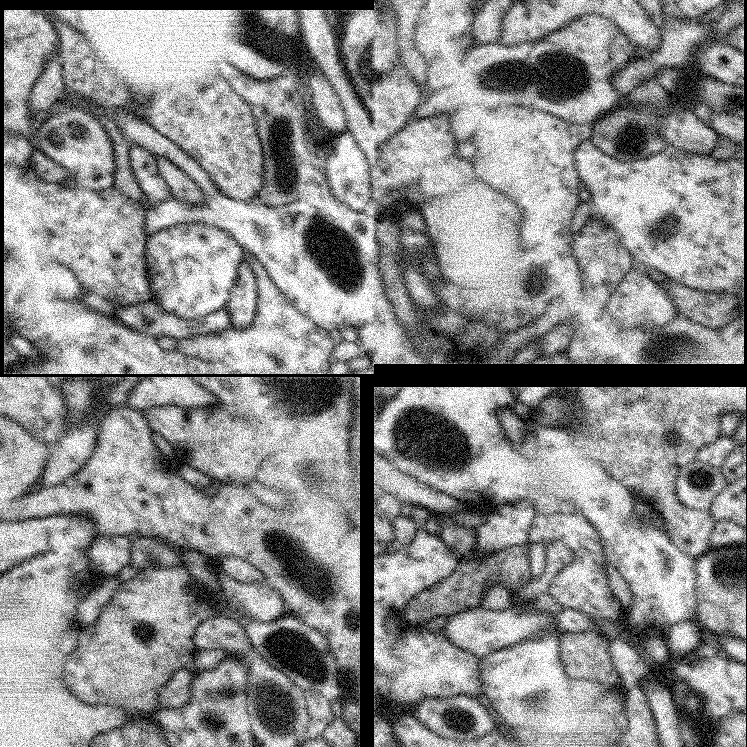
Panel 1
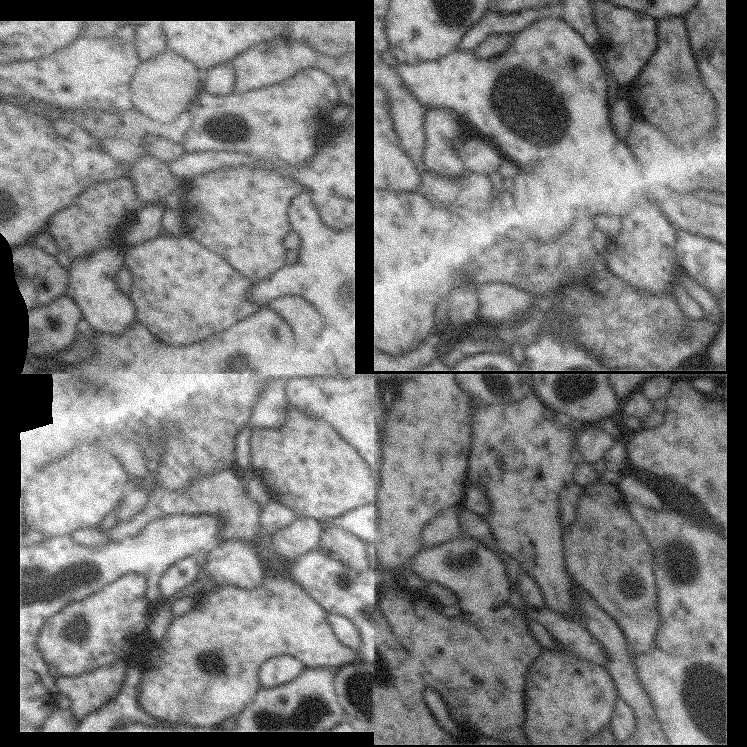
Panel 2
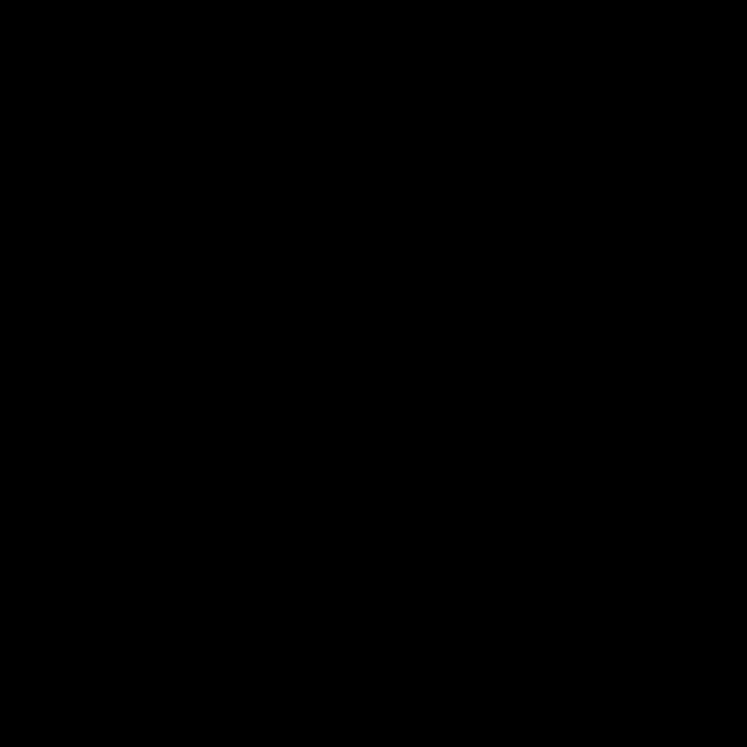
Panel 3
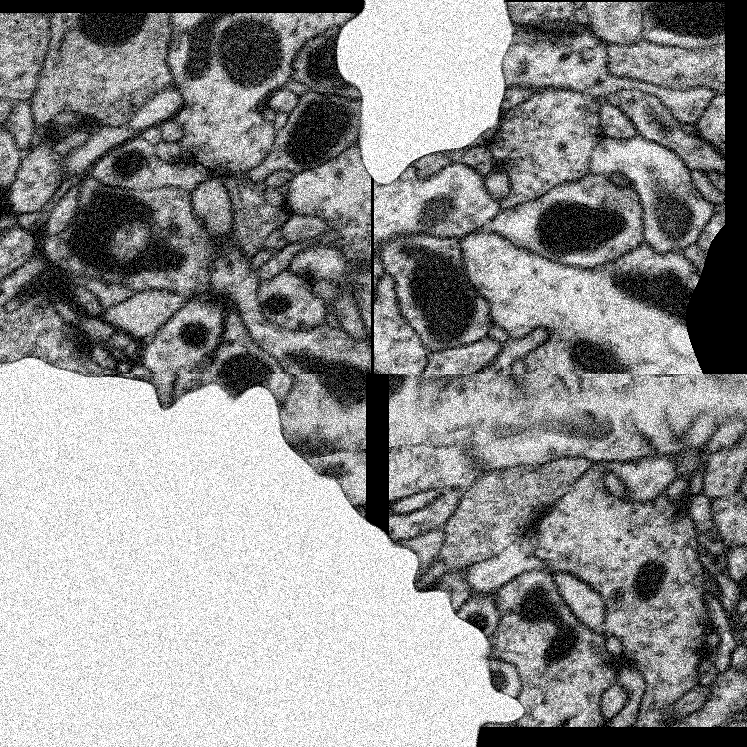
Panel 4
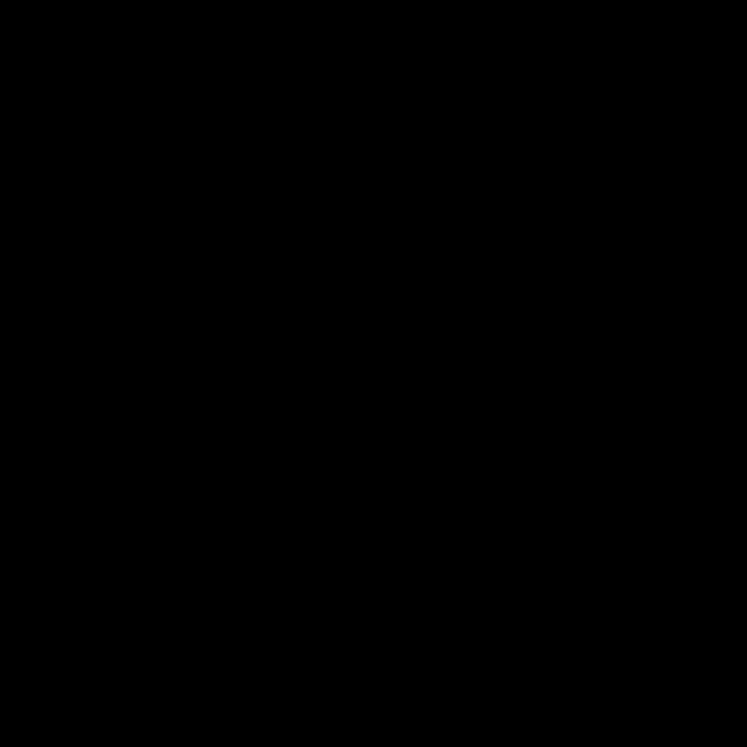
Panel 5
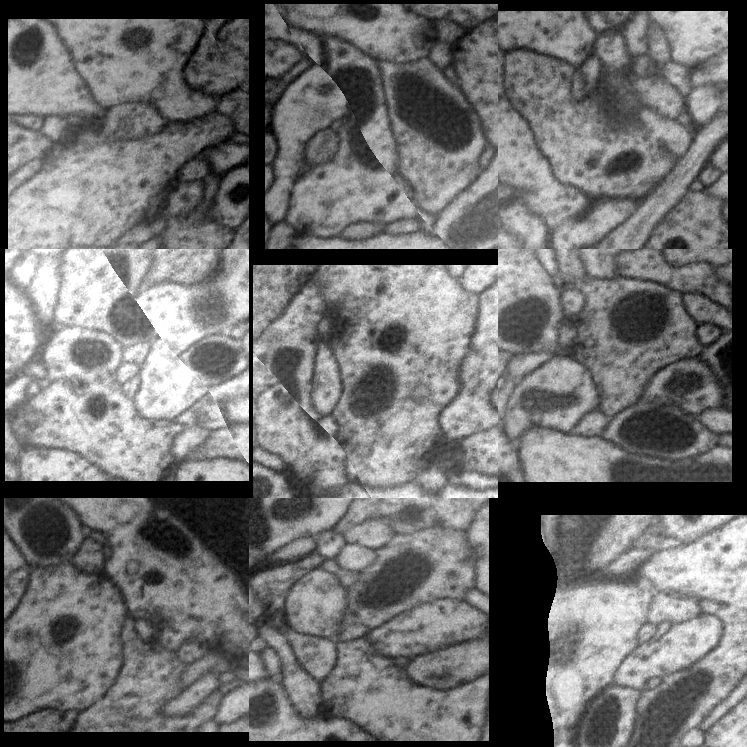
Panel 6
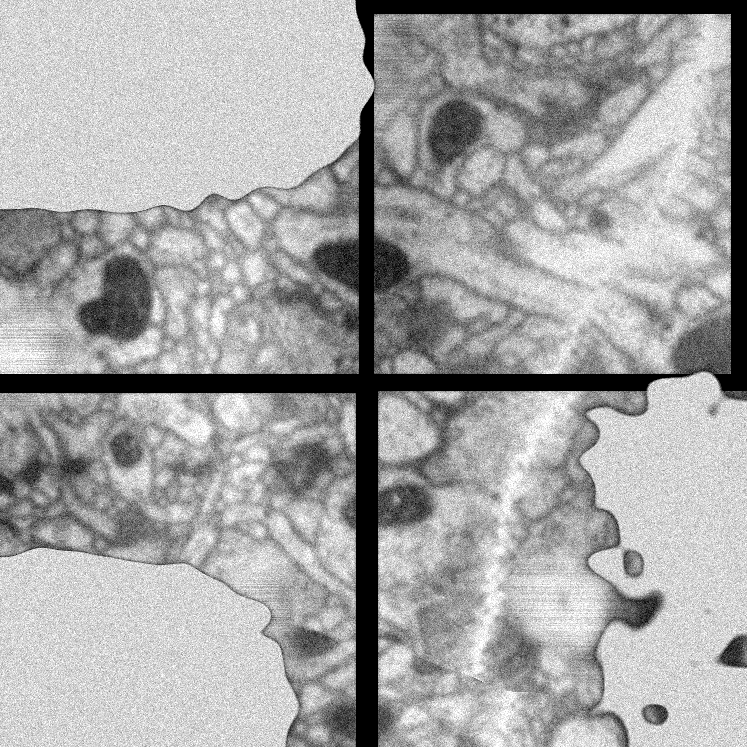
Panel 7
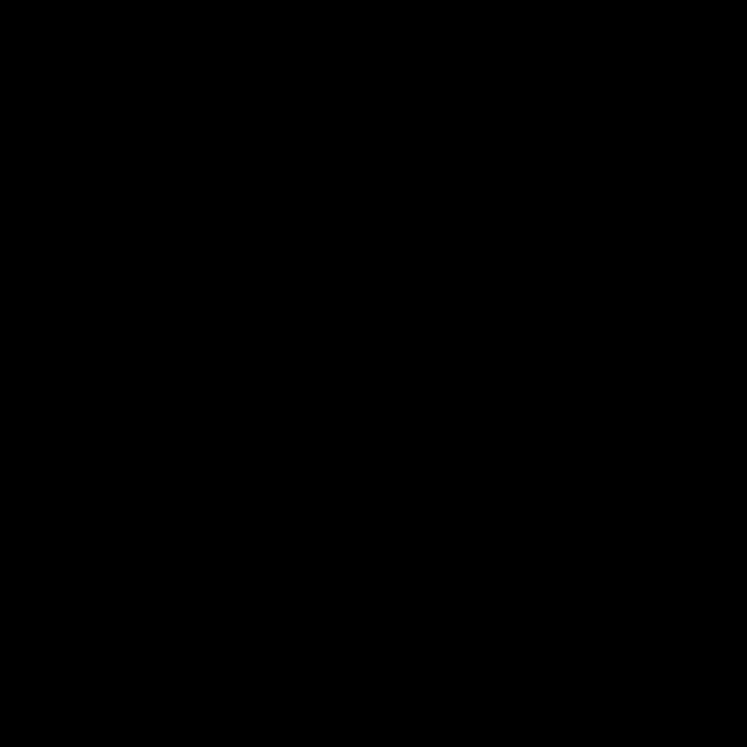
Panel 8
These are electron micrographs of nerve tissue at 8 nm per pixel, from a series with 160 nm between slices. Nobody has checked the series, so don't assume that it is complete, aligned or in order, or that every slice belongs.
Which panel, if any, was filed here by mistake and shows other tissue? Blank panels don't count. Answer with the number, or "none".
7

